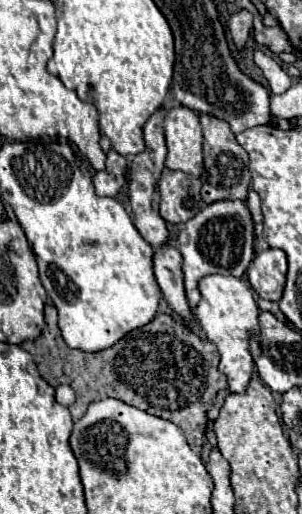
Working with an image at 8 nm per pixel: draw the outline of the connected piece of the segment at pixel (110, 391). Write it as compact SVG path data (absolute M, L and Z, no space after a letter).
M48 299L46 305L48 335L26 341L22 347L34 357L44 381L48 381L52 387L66 383L76 391L76 403L70 405L74 421L86 413L86 407L92 401L114 397L178 425L186 433L186 439L192 447L204 445L208 423L206 413L214 405L216 393L220 389L228 389L226 375L218 369L220 353L212 341L200 339L184 323L174 321L166 313L158 313L148 325L130 331L116 345L104 351L84 353L70 349L64 343L56 325L56 317L52 317L56 315L54 303Z

